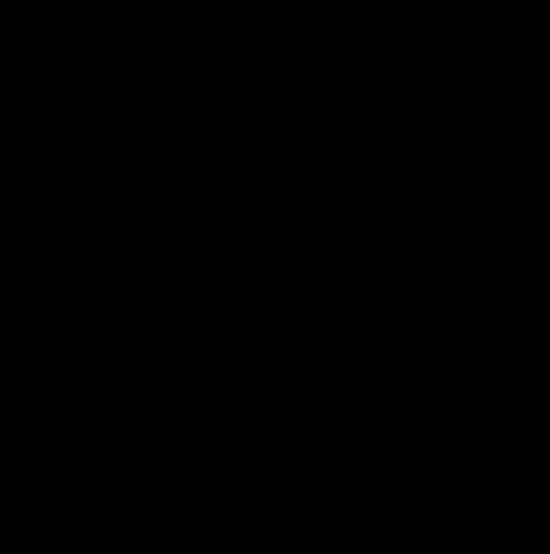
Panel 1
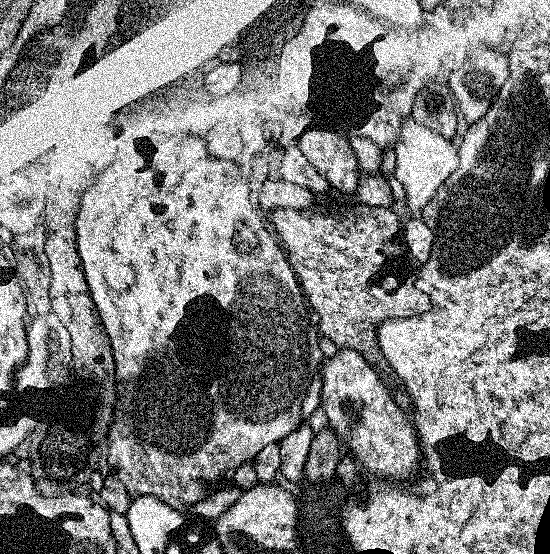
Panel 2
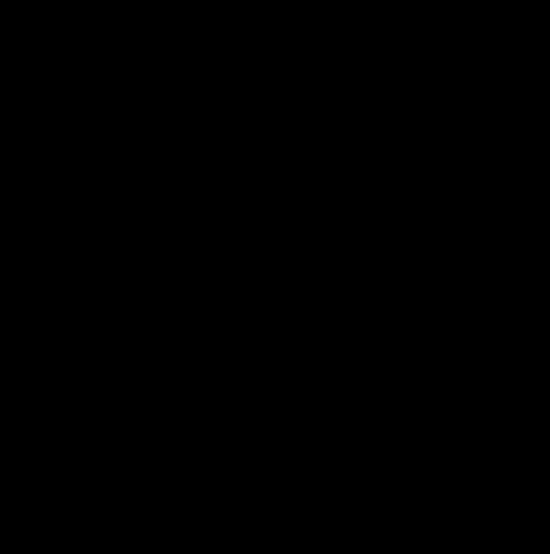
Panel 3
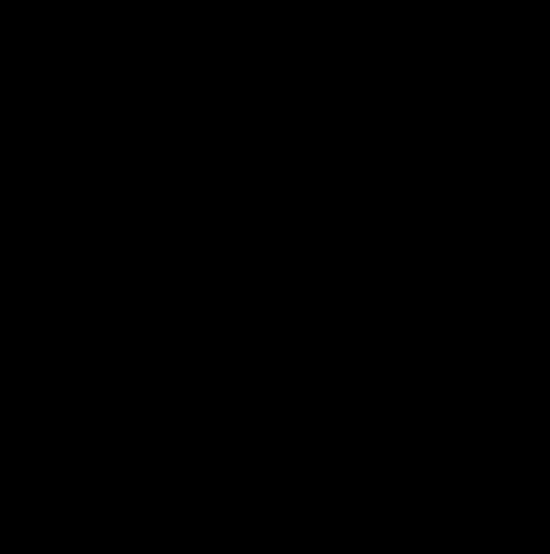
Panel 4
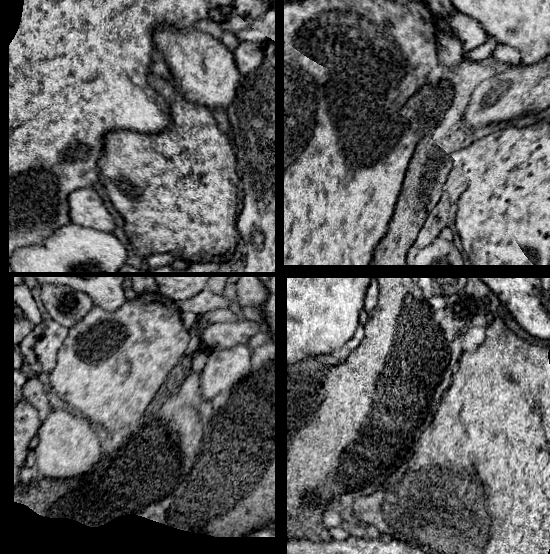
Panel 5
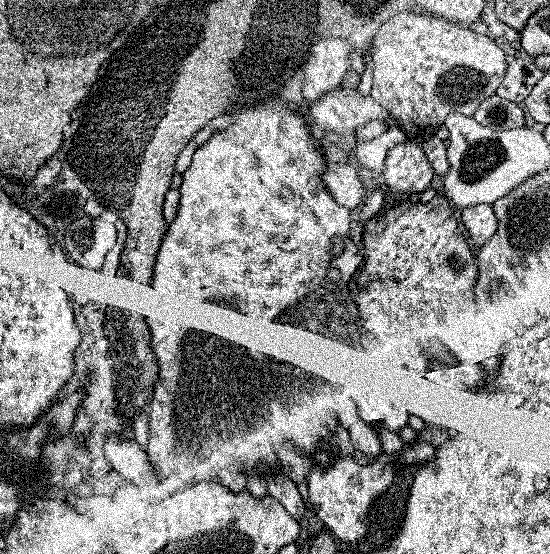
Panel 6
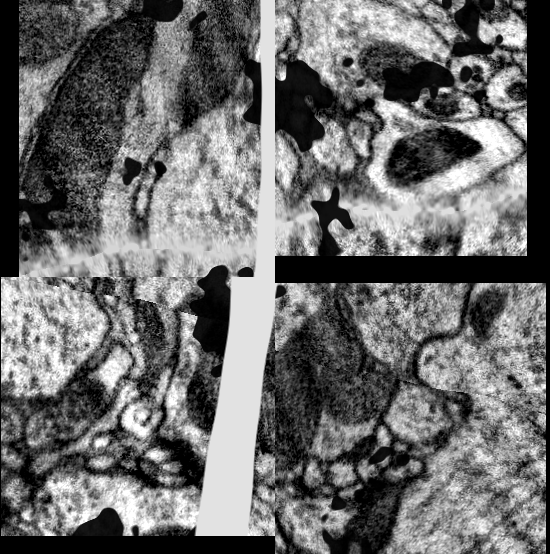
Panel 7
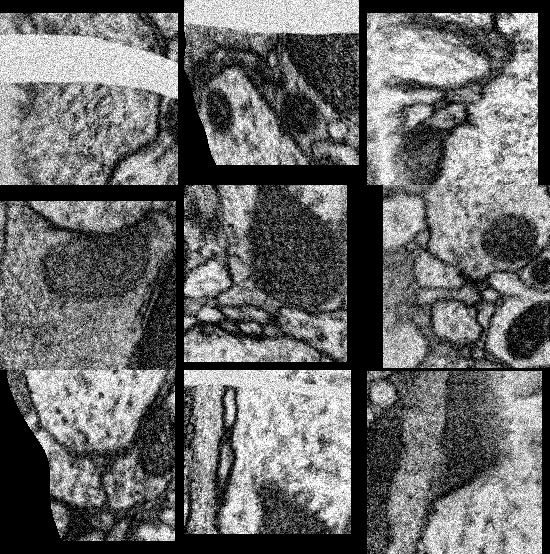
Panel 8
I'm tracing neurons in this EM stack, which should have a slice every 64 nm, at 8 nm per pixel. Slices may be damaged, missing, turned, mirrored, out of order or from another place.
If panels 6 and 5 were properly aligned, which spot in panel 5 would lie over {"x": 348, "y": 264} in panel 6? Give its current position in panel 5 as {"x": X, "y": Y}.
{"x": 248, "y": 222}

